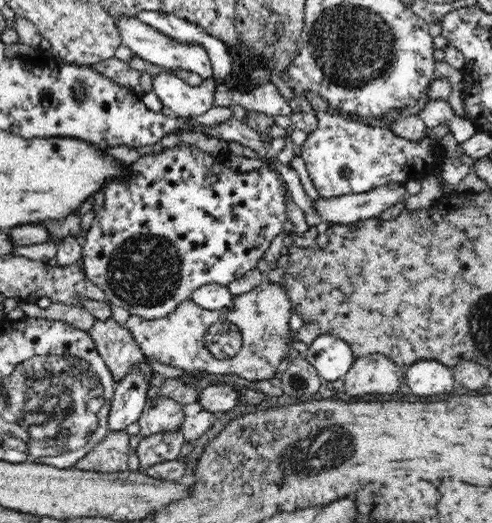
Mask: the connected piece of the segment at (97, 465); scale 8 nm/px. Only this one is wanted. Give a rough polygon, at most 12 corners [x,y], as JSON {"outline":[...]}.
{"outline":[[109,431],[75,466],[100,473],[128,471],[126,431]]}

